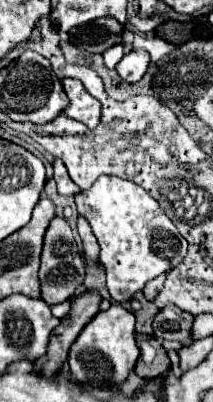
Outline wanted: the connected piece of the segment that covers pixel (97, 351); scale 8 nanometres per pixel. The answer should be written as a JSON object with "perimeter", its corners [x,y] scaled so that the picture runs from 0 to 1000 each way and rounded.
{"perimeter":[[[559,756],[512,771],[455,776],[437,796],[380,821],[324,871],[324,915],[352,945],[418,950],[427,960],[568,960],[596,930],[634,915],[653,866],[634,856],[634,786]]]}

